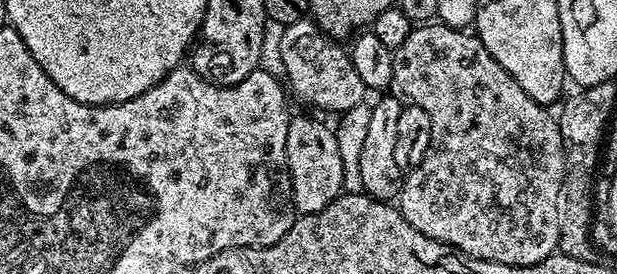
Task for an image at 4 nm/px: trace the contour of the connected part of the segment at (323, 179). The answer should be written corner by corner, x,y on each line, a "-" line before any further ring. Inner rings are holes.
308,115
289,118
286,133
286,157
288,172
292,178
292,201
300,215
313,215
321,211
330,201
334,201
344,191
344,170
342,169
342,153
338,153
338,141
335,130
331,126
319,123

